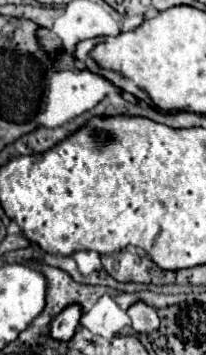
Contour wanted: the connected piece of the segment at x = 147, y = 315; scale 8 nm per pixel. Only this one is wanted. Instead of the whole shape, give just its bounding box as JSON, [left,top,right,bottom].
[127,301,159,333]

